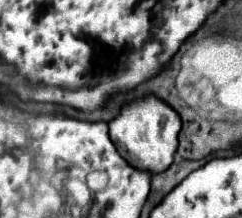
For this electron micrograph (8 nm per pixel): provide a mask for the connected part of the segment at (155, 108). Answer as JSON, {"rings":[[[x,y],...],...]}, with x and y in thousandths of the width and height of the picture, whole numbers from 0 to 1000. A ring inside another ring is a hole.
{"rings":[[[599,436],[550,463],[525,463],[492,528],[450,564],[450,628],[500,720],[566,766],[566,775],[607,775],[624,794],[665,794],[682,784],[731,693],[731,619],[748,601],[748,537],[731,509],[715,509],[707,482],[682,482],[657,463],[657,445]]]}

